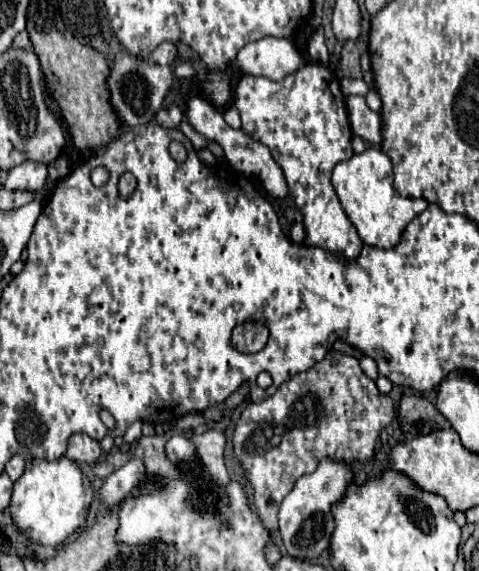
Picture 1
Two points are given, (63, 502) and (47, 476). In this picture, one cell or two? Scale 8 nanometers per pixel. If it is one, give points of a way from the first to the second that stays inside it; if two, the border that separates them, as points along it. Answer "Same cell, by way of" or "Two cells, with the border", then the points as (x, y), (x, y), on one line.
Same cell, by way of (57, 496)

